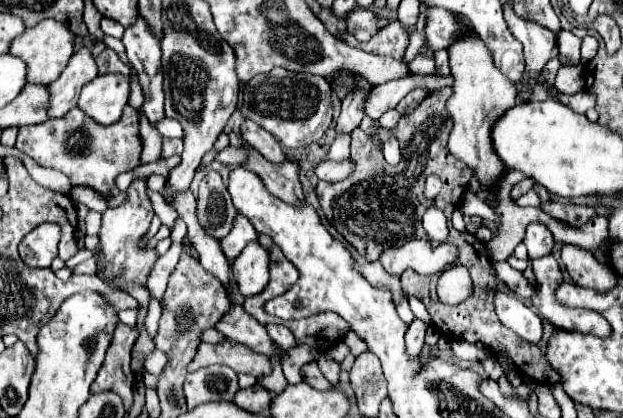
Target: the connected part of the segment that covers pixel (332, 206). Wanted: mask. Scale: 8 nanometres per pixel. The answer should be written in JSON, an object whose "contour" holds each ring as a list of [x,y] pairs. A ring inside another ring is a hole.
{"contour":[[[449,87],[437,89],[425,97],[415,113],[401,117],[399,125],[393,129],[393,135],[401,137],[403,151],[403,159],[397,167],[389,167],[383,159],[383,153],[375,149],[373,141],[361,129],[355,129],[351,135],[351,159],[355,163],[355,171],[337,183],[317,183],[315,191],[327,221],[367,261],[377,261],[387,247],[405,243],[413,237],[427,237],[421,227],[425,209],[437,207],[449,219],[457,203],[461,203],[465,187],[473,177],[473,169],[465,163],[459,163],[459,159],[455,159],[447,149],[447,139],[453,125],[449,123],[449,115],[445,115],[445,101],[449,95]],[[431,173],[443,181],[441,193],[433,201],[423,197],[425,177]]]}

